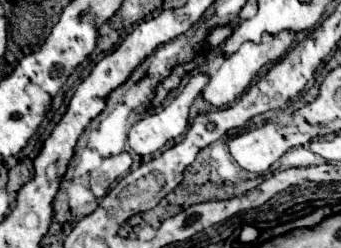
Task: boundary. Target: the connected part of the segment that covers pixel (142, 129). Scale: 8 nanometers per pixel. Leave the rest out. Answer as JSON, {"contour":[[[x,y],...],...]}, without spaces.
{"contour":[[[199,73],[195,77],[191,77],[191,81],[183,87],[183,91],[179,95],[175,95],[163,109],[155,111],[155,113],[147,113],[143,119],[139,119],[133,129],[131,129],[131,149],[139,155],[153,155],[155,151],[163,149],[171,139],[177,139],[179,135],[183,135],[183,131],[189,125],[189,109],[191,103],[197,99],[197,95],[205,89],[209,81],[209,73]]]}

